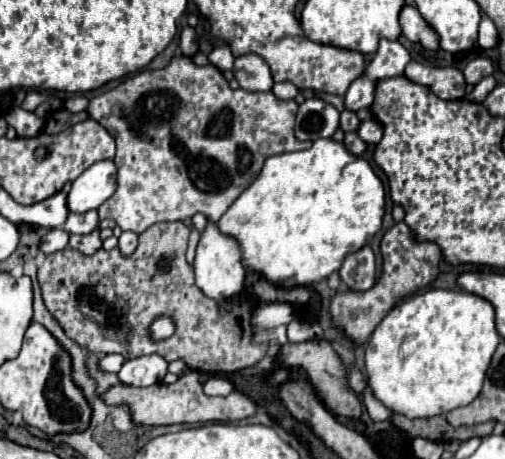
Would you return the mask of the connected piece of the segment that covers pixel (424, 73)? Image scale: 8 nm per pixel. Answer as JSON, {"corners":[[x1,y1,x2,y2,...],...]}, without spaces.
{"corners":[[410,62,406,66,404,76,416,84,428,86,438,98,442,100,460,100,464,98,466,80,458,68,434,68,434,66,422,66,418,62]]}

